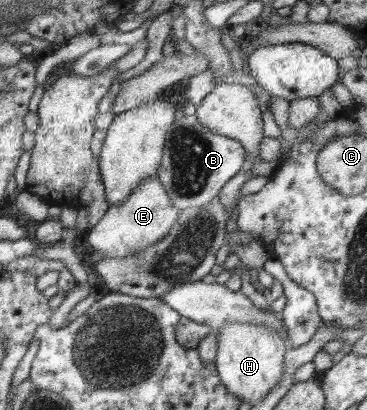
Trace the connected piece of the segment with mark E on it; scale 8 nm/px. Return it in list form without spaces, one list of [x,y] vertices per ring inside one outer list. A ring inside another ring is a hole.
[[[157,176],[150,177],[124,203],[109,206],[108,213],[96,226],[88,228],[84,235],[95,254],[101,257],[126,257],[164,239],[173,230],[180,215],[181,210],[169,198],[165,184]]]

